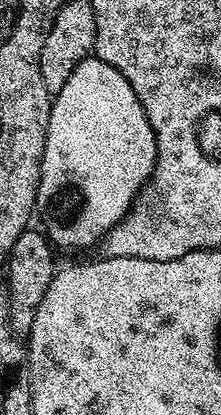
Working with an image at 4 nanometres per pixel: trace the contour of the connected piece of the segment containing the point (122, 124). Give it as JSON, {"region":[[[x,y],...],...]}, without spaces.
{"region":[[[89,58],[79,64],[74,70],[74,74],[70,74],[66,86],[62,86],[60,92],[55,93],[52,109],[50,110],[50,126],[46,134],[46,146],[44,147],[44,157],[42,158],[42,166],[40,167],[40,185],[36,191],[36,212],[38,220],[41,220],[43,231],[47,238],[57,249],[60,248],[92,248],[103,241],[104,235],[117,224],[117,222],[125,216],[136,200],[136,195],[140,193],[141,188],[147,184],[152,171],[156,165],[156,139],[154,138],[154,130],[150,126],[150,122],[144,113],[142,102],[138,102],[138,98],[134,94],[134,90],[130,86],[130,82],[126,82],[126,78],[122,78],[122,74],[118,74],[118,70],[114,70],[114,66],[110,66],[106,62]]]}

